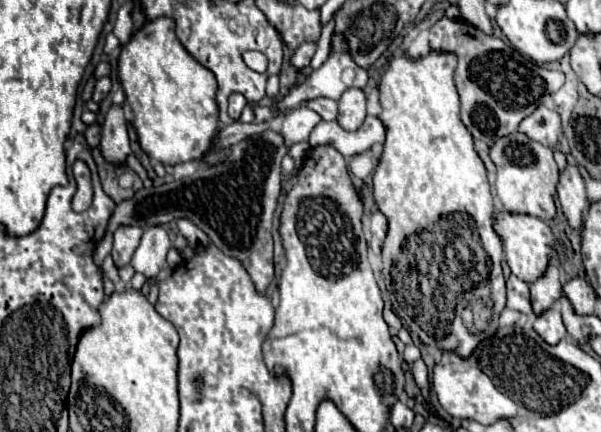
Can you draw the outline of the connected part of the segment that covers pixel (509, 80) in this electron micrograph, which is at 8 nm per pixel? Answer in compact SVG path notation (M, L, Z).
M443 16L429 32L429 46L435 52L457 56L455 86L461 96L461 122L475 140L487 146L491 146L491 138L515 132L519 122L541 104L543 96L559 90L565 82L563 72L537 66L531 58L521 56L499 38L483 34L469 22Z

